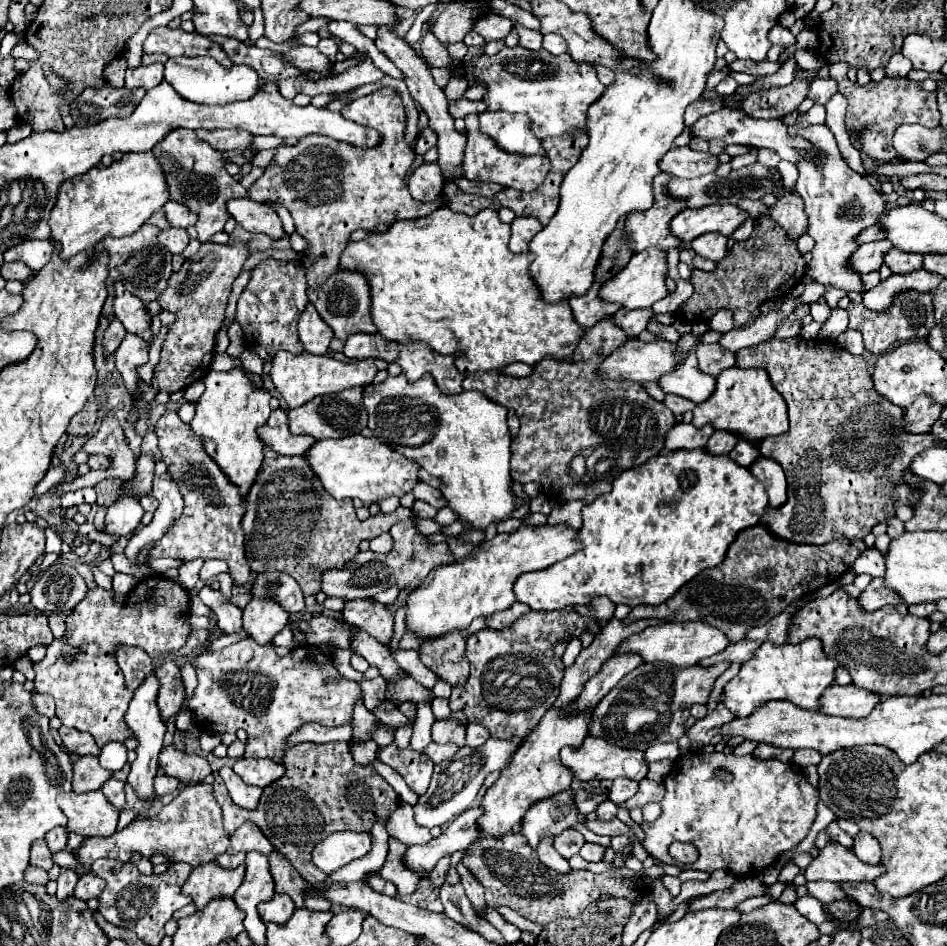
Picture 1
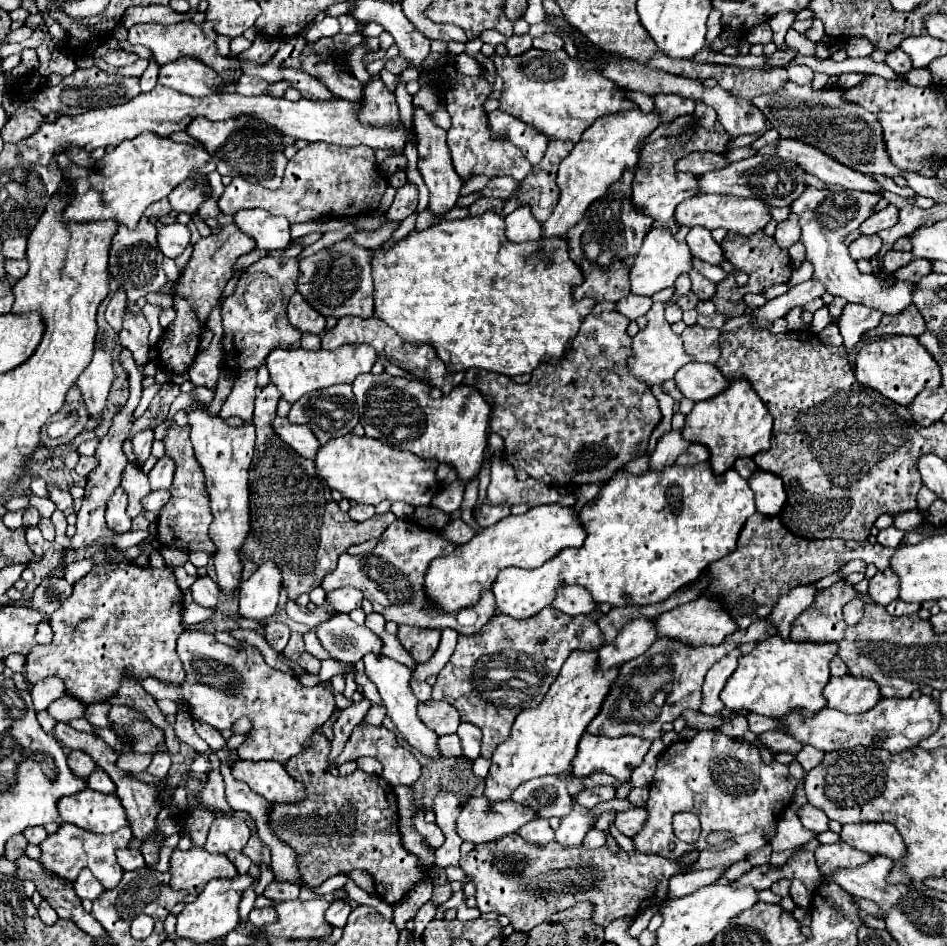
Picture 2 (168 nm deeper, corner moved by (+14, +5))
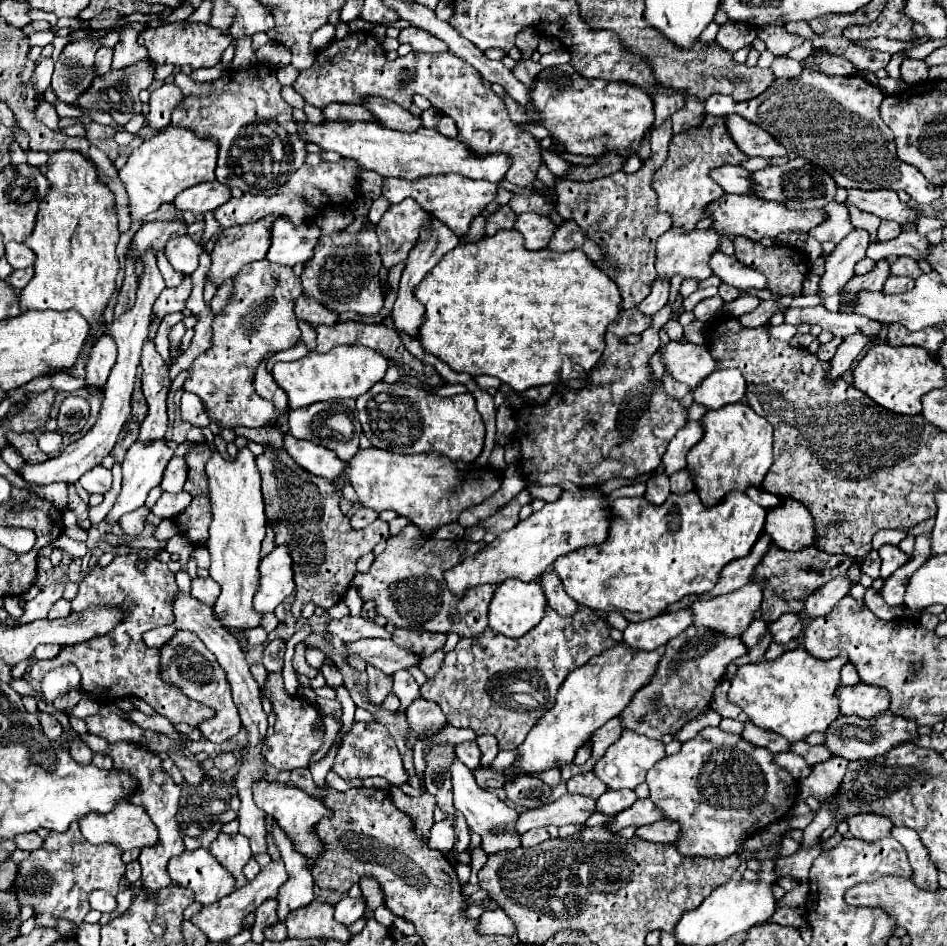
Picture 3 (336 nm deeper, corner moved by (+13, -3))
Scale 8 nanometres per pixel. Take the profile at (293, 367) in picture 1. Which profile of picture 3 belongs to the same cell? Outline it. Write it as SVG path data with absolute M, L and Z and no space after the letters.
M339 346L327 354L309 352L295 362L277 362L271 374L275 382L287 392L289 408L297 410L323 400L357 398L359 394L365 394L373 384L381 382L387 366L387 358L383 358L375 350L363 346Z

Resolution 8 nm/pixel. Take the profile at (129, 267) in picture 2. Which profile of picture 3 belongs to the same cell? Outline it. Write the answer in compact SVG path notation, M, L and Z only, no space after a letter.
M175 218L173 222L145 222L139 230L137 230L137 234L133 236L133 240L129 242L129 250L127 250L127 254L131 256L133 252L137 252L139 256L135 256L133 258L133 262L135 262L135 272L137 272L137 278L141 280L141 276L143 276L143 268L145 268L145 264L143 264L143 254L147 252L147 250L155 250L155 252L161 252L163 250L163 246L165 246L165 242L171 238L171 234L185 234L187 232L187 228L185 228L185 224L181 222L181 218Z

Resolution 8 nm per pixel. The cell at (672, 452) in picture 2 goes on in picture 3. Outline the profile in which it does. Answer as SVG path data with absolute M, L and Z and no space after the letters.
M665 472L657 474L657 478L649 478L647 480L647 492L645 492L645 498L651 502L651 504L663 504L669 496L669 476Z

